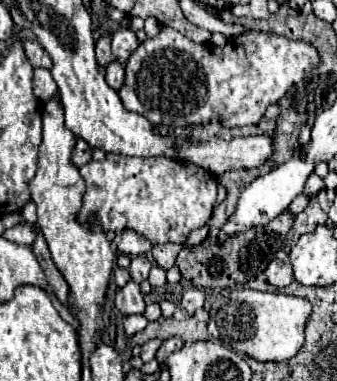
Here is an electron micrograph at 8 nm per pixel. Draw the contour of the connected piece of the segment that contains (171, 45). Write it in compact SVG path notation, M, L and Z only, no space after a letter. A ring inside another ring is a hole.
M164 26L156 38L144 40L126 62L126 80L118 92L126 110L146 116L152 126L198 126L220 122L226 128L258 124L270 104L278 104L296 80L306 78L320 62L318 50L302 40L290 40L270 32L246 32L230 38L226 46L196 44L180 32Z

